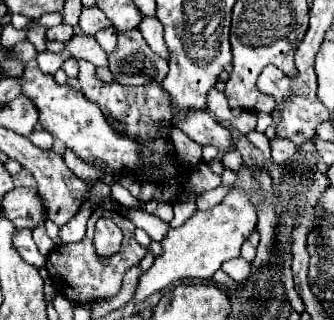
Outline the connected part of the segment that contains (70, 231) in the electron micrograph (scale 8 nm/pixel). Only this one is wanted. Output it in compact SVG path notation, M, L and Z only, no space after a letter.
M92 204L84 206L74 218L70 218L70 220L60 228L60 236L58 236L60 244L78 242L78 240L84 238L84 232L86 232L86 220L88 220L88 216L92 214L94 208L96 208L96 206L92 206Z

